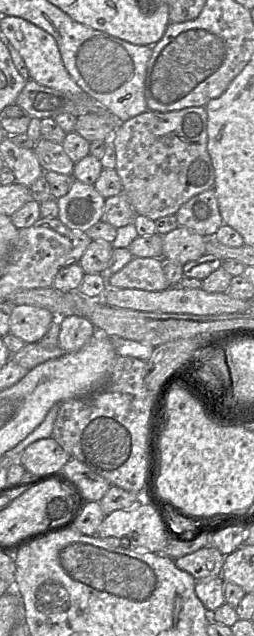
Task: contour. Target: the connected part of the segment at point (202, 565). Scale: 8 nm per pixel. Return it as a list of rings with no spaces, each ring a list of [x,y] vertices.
[[[206,546],[174,560],[178,569],[189,573],[195,580],[206,580],[221,576],[224,557],[217,548]]]

